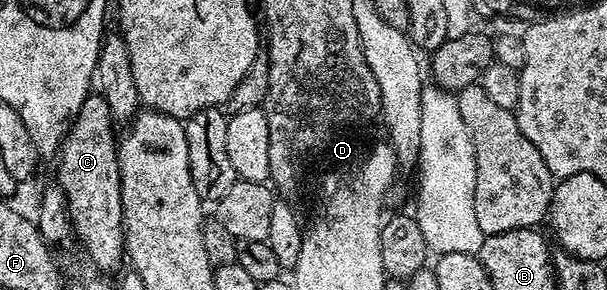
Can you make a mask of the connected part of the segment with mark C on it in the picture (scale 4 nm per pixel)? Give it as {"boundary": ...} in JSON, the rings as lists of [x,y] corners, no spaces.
{"boundary":[[[100,94],[87,96],[84,106],[62,139],[58,150],[58,176],[56,183],[66,195],[66,210],[70,214],[70,224],[74,227],[76,240],[82,243],[87,252],[89,263],[103,273],[113,273],[113,268],[124,260],[126,231],[122,225],[122,194],[116,194],[116,184],[112,190],[112,150],[108,134],[116,134],[116,121],[110,115],[108,102]]]}

